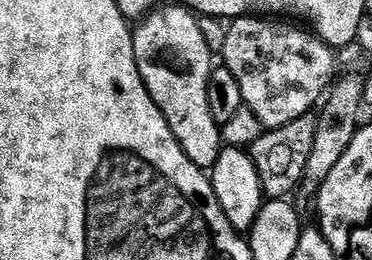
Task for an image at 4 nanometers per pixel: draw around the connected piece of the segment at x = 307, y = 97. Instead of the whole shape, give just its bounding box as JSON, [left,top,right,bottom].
[222,16,337,129]

